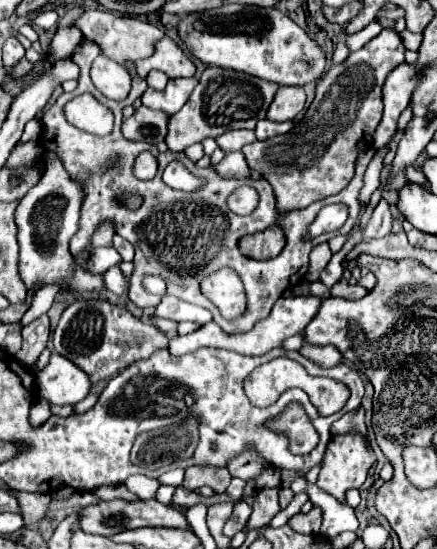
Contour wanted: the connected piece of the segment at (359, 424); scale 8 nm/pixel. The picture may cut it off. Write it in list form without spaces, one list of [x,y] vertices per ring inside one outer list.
[[[358,408],[358,410],[352,410],[348,414],[344,414],[338,422],[332,424],[332,435],[340,435],[350,432],[350,430],[356,430],[356,432],[362,432],[362,436],[366,437],[366,442],[370,442],[368,434],[366,434],[366,424],[364,424],[364,410]]]

